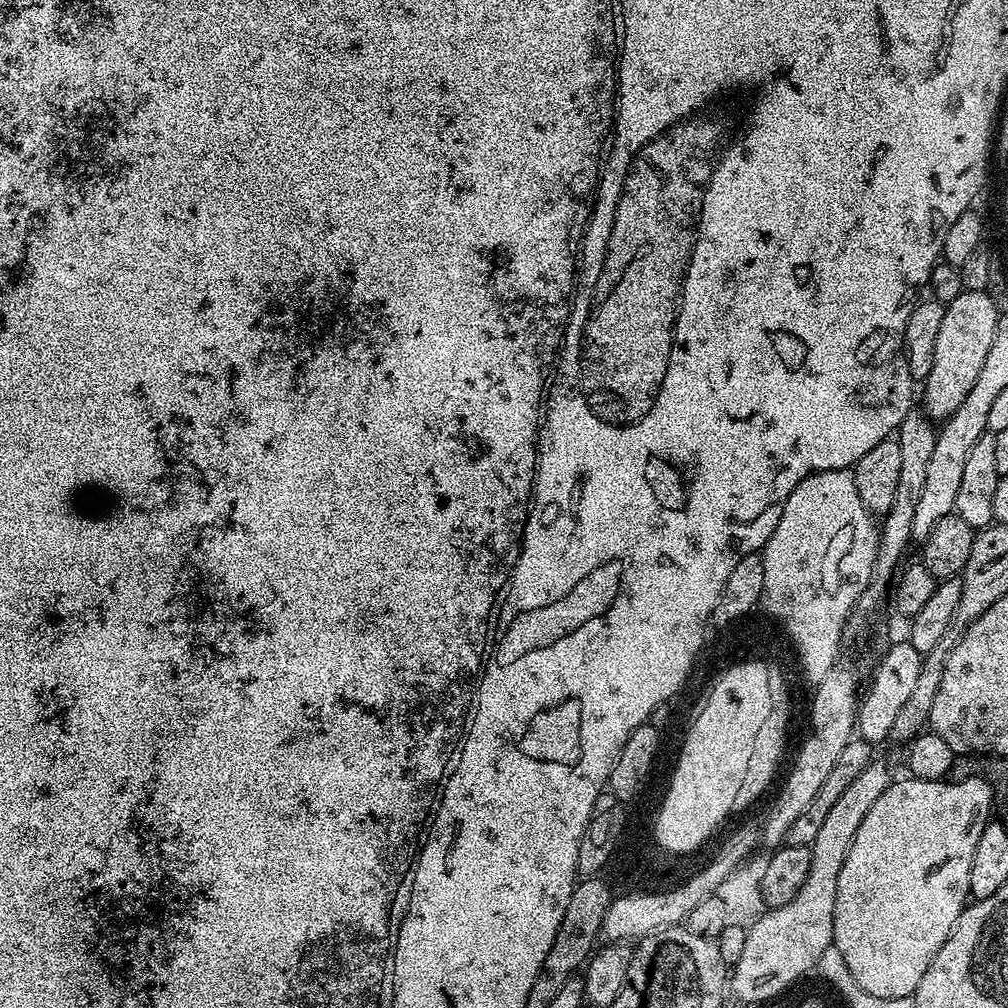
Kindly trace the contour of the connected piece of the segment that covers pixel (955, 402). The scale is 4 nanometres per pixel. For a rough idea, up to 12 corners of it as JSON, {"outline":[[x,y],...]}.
{"outline":[[987,291],[944,306],[923,407],[947,420],[966,402],[994,342]]}

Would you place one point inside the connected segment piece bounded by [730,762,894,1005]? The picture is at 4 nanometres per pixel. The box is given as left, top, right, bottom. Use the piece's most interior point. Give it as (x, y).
(787, 940)

